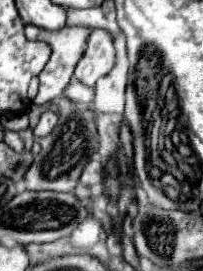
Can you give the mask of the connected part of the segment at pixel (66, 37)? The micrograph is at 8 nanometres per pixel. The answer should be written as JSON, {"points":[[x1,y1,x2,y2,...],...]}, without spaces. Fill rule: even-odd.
{"points":[[25,25,25,35,31,41,45,41,53,53,45,69,39,73,39,93,33,99,35,105,47,105,63,95,63,89,73,77,75,65,85,51,89,29,67,27,61,33,49,33,35,25]]}

